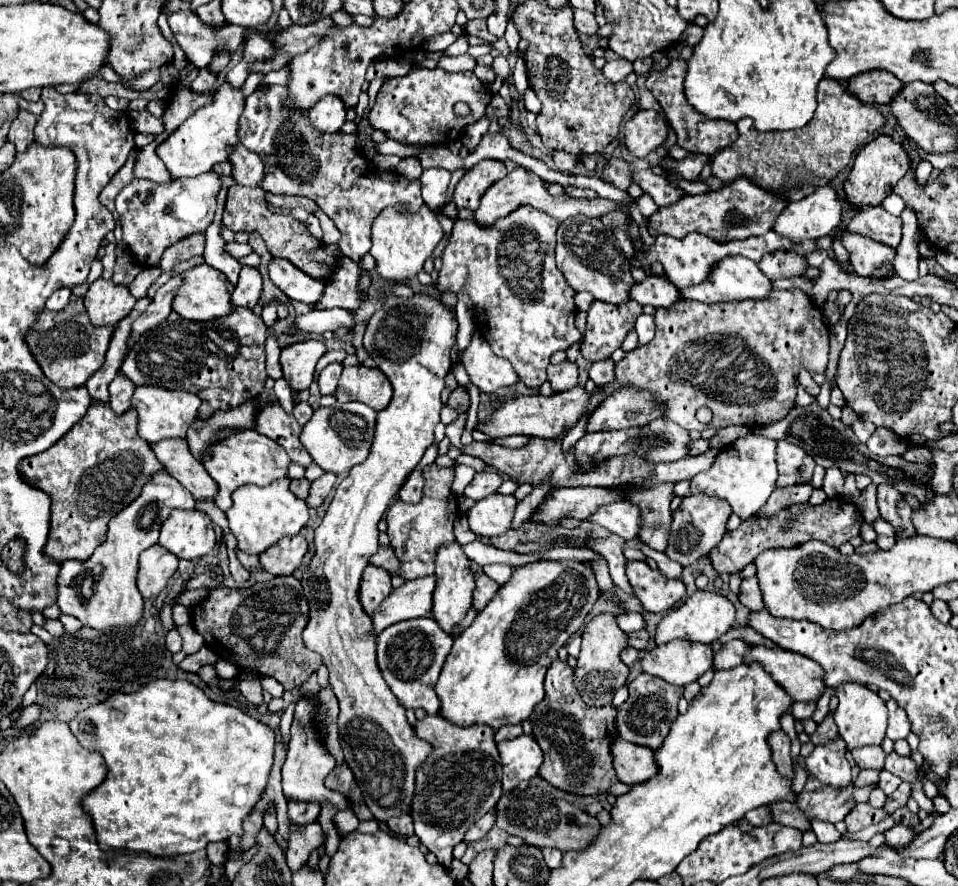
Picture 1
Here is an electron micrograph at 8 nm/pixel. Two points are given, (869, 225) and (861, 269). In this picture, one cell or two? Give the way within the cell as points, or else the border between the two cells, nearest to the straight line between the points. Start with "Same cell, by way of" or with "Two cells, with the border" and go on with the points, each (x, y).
Two cells, with the border (845, 230), (848, 230), (848, 233), (857, 233), (858, 235), (868, 237), (868, 239), (878, 241), (878, 243), (890, 245), (890, 247), (897, 248)

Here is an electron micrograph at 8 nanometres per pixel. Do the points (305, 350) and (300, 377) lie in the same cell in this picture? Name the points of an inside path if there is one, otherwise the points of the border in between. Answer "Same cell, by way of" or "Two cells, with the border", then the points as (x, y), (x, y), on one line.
Same cell, by way of (302, 377)

